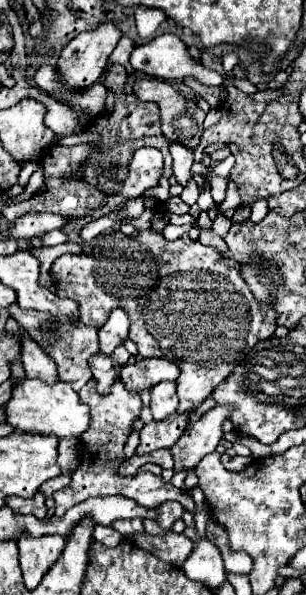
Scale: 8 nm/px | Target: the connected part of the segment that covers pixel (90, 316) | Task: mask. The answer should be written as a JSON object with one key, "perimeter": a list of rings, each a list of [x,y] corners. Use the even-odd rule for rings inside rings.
{"perimeter":[[[135,230],[135,232],[129,234],[129,236],[125,236],[123,232],[111,232],[111,234],[105,234],[105,236],[101,236],[101,238],[95,240],[95,246],[93,246],[93,250],[91,250],[89,256],[85,256],[85,254],[63,254],[63,256],[59,256],[59,258],[55,260],[51,272],[55,272],[57,278],[59,278],[59,286],[55,288],[55,294],[61,296],[61,298],[71,298],[71,300],[79,302],[79,314],[81,314],[81,322],[83,322],[83,324],[99,328],[99,326],[103,326],[103,322],[109,318],[109,312],[111,312],[113,308],[123,308],[125,314],[127,314],[129,320],[131,320],[129,338],[137,344],[139,354],[141,354],[143,358],[165,358],[165,360],[175,362],[175,364],[181,368],[181,374],[179,374],[179,378],[177,378],[177,396],[179,396],[179,408],[177,408],[177,412],[191,412],[195,406],[199,406],[199,404],[211,394],[211,390],[213,390],[219,382],[223,382],[223,380],[233,372],[233,368],[249,354],[249,350],[251,350],[257,342],[271,338],[271,334],[273,334],[275,328],[277,328],[277,324],[275,324],[275,312],[273,312],[269,306],[263,306],[263,304],[259,304],[259,302],[255,300],[255,296],[253,296],[251,290],[247,288],[247,282],[237,274],[237,272],[239,272],[239,270],[237,270],[237,262],[235,262],[235,260],[229,260],[229,258],[223,258],[215,248],[203,246],[203,244],[199,244],[197,240],[191,240],[187,234],[183,234],[183,236],[177,238],[175,242],[169,242],[169,240],[165,240],[159,232],[147,232],[147,230],[139,232],[139,230]]]}

